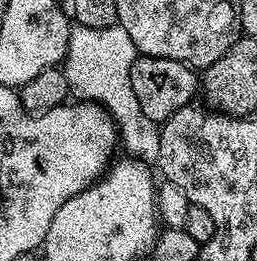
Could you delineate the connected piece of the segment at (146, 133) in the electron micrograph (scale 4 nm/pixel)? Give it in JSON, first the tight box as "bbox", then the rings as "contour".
{"bbox":[63,24,160,163],"contour":[[[119,24],[107,28],[89,28],[75,25],[70,28],[68,51],[63,72],[68,79],[70,94],[77,101],[103,104],[112,114],[118,127],[118,138],[124,152],[130,157],[151,163],[159,153],[160,126],[143,115],[139,99],[131,88],[131,67],[138,59],[138,51],[131,37]]]}

